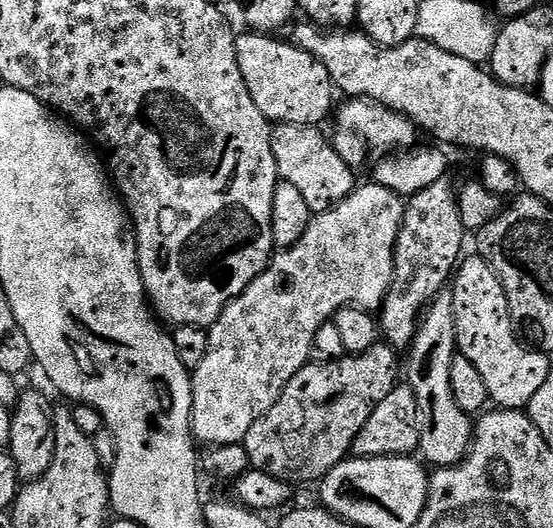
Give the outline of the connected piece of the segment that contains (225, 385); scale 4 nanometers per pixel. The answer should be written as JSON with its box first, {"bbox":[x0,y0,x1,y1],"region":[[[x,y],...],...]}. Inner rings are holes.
{"bbox":[190,183,406,447],"region":[[[370,183],[370,185],[364,186],[363,189],[362,186],[355,188],[354,193],[348,195],[348,199],[344,199],[336,207],[311,216],[308,231],[304,231],[300,243],[296,243],[291,249],[275,252],[274,256],[270,258],[270,264],[266,266],[263,273],[236,300],[228,303],[228,307],[220,315],[220,319],[216,319],[216,323],[209,326],[208,355],[204,355],[204,363],[200,363],[200,367],[193,370],[192,373],[194,386],[192,387],[190,428],[195,438],[201,444],[202,441],[206,447],[243,444],[248,431],[252,431],[252,423],[256,423],[256,419],[260,419],[268,411],[272,411],[272,403],[276,403],[276,399],[280,399],[284,387],[288,387],[288,383],[304,366],[311,364],[312,357],[310,357],[310,352],[314,349],[314,340],[317,339],[318,332],[325,325],[327,328],[333,322],[338,310],[347,307],[365,309],[367,311],[381,310],[382,301],[390,294],[390,286],[394,284],[394,248],[402,230],[402,216],[405,210],[406,206],[403,198],[392,190],[385,189],[382,185]]]}

